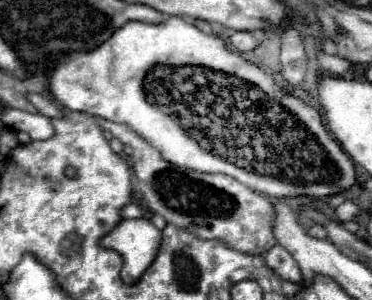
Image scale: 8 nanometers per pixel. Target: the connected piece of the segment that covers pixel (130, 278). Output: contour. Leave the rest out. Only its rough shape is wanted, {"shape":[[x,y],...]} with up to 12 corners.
{"shape":[[124,218],[104,246],[124,260],[120,278],[136,284],[150,268],[162,232],[146,218]]}

